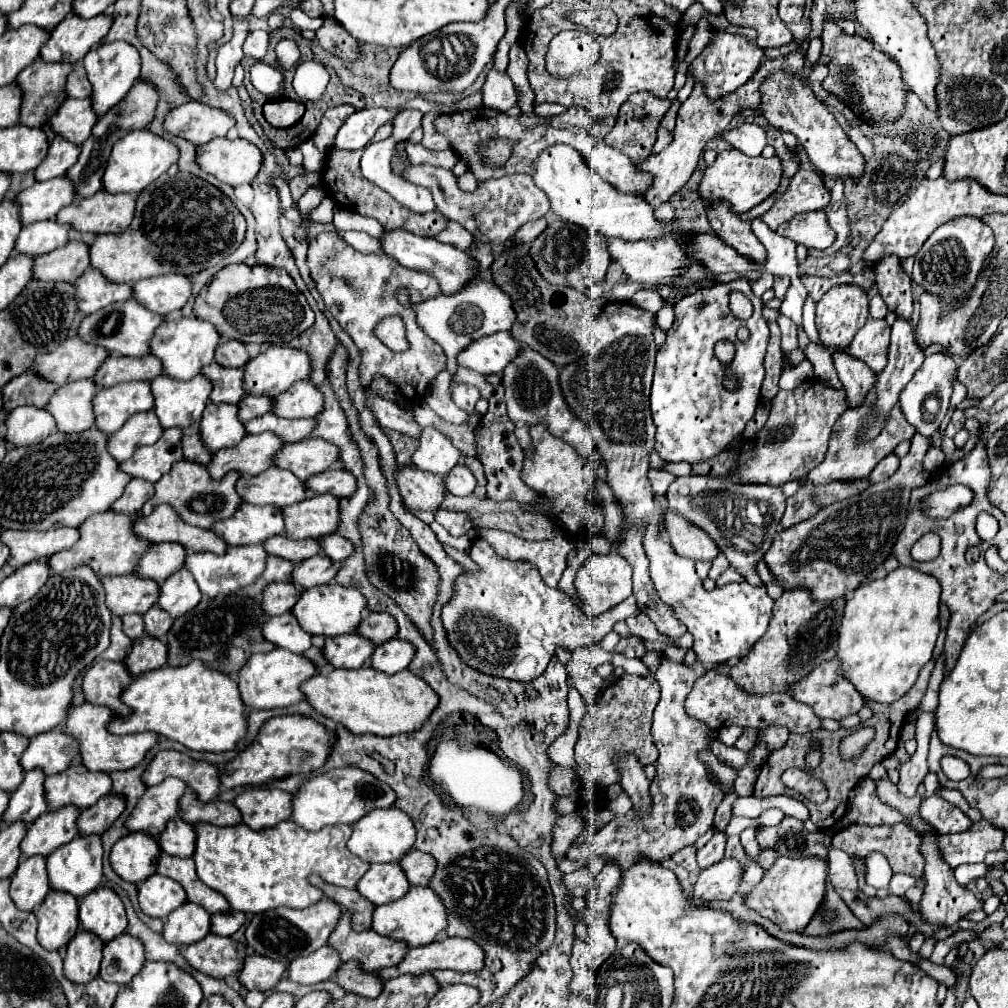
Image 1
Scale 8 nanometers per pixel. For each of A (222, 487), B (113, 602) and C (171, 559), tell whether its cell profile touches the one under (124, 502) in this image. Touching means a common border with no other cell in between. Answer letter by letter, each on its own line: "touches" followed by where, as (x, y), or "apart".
A: touches (149, 497)
B: apart
C: apart

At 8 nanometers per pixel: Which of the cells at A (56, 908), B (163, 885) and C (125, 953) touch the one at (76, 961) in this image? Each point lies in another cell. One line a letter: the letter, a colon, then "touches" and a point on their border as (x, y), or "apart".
A: touches (71, 937)
B: apart
C: touches (101, 958)

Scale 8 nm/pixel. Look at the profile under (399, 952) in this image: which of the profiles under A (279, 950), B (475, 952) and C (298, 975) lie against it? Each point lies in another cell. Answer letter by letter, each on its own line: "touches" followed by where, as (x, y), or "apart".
A: touches (335, 927)
B: touches (396, 964)
C: touches (337, 952)

